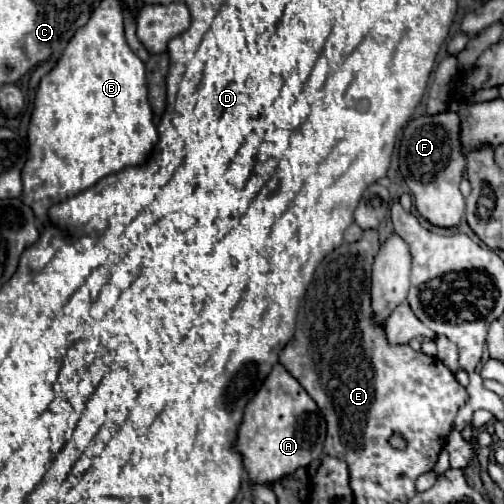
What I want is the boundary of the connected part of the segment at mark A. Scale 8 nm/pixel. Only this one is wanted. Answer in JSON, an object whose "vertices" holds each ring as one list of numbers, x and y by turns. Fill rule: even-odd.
{"vertices":[[277,363,263,387,249,401,245,421,239,429,237,451,243,455,251,483,277,481,277,477,283,477,285,473,307,467,323,455,323,443,325,419,317,403,307,395,299,381,281,363]]}

